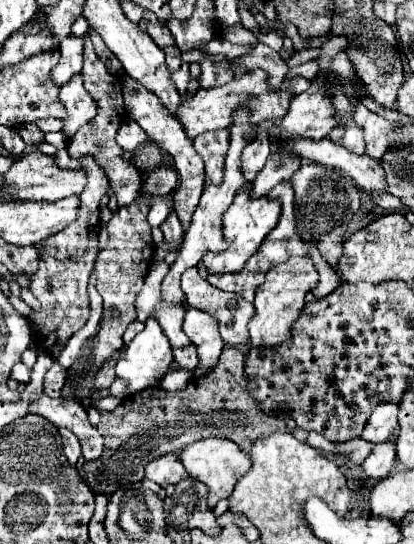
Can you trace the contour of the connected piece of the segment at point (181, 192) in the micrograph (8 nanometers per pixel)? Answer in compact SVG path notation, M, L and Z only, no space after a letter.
M126 77L124 85L122 85L122 93L124 93L126 111L130 113L130 117L136 119L136 123L146 131L150 141L154 141L160 149L168 151L174 157L174 167L178 171L178 187L174 191L174 211L176 211L178 219L182 221L182 227L188 229L192 215L198 207L198 199L200 199L202 189L204 189L202 157L198 155L198 151L194 151L194 143L192 143L192 139L186 137L184 127L178 123L178 119L172 117L166 111L166 107L162 107L162 101L152 91L146 91L146 87L142 87L142 83L134 83L134 79Z

